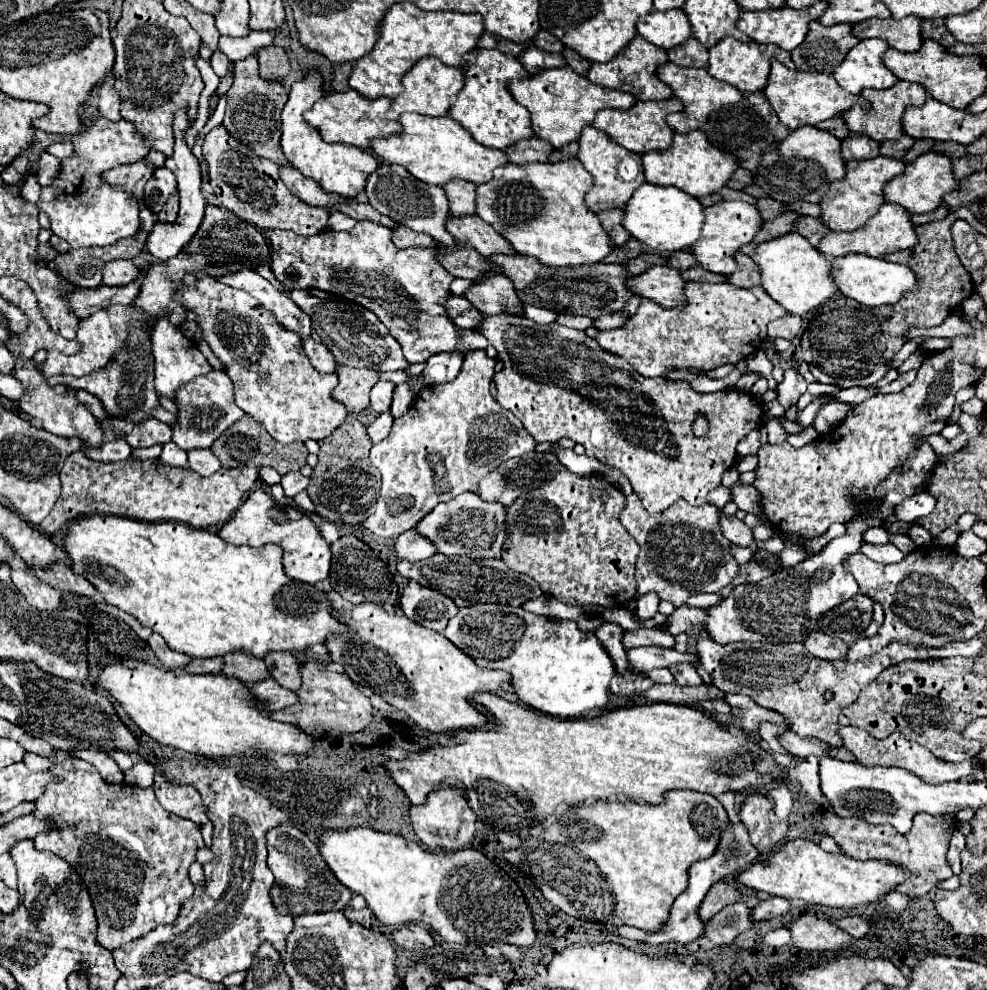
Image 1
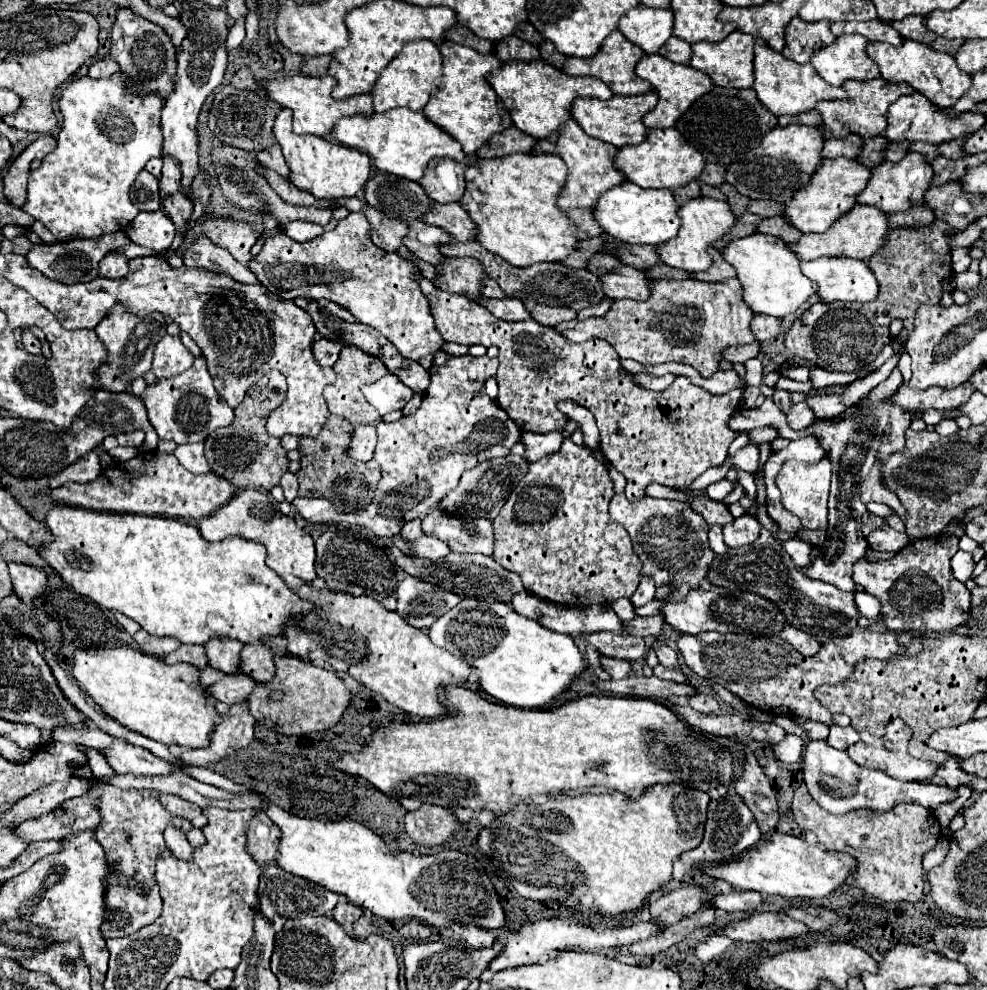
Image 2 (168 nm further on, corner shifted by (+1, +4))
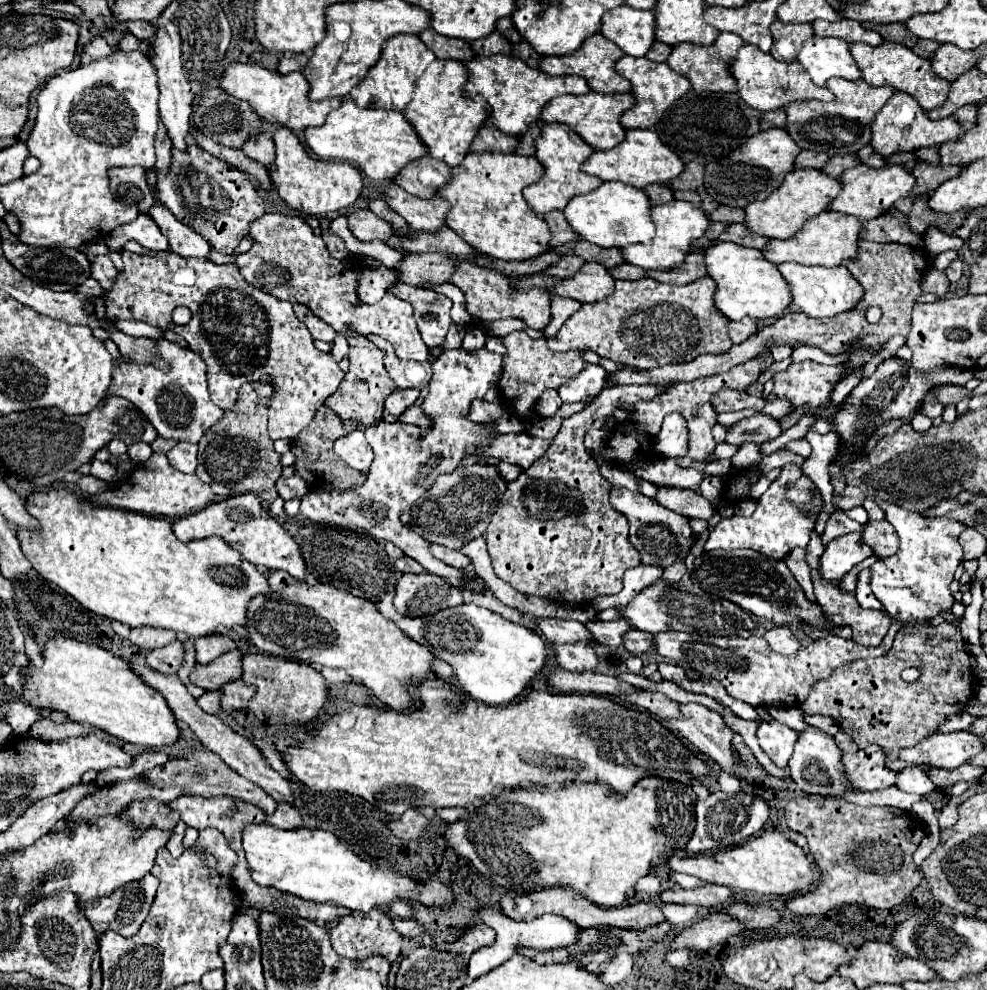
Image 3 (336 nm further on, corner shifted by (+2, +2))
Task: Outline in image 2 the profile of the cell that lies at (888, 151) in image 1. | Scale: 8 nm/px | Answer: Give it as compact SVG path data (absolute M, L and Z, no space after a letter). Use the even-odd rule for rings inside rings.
M885 136L867 138L867 140L865 140L865 146L863 146L863 150L861 150L861 154L859 154L857 160L859 160L861 164L869 166L869 168L877 166L879 162L885 160L885 156L881 156L881 152L885 152L887 144L889 144L889 140L885 140Z

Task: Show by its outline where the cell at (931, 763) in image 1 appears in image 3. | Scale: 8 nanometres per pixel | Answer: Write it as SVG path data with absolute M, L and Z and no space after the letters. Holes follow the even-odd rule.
M868 746L856 754L842 754L846 782L854 792L872 792L890 788L896 782L896 772L884 766L884 752L880 746Z

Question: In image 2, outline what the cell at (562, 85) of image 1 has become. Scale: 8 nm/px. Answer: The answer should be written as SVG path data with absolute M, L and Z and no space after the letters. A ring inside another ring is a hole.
M541 60L531 62L505 62L501 70L487 76L489 84L509 110L513 124L525 134L541 140L557 132L565 120L571 118L571 106L577 98L613 98L613 92L599 78L573 78Z

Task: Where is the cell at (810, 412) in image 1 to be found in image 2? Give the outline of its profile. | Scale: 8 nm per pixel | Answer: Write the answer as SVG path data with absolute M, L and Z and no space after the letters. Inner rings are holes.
M773 426L755 428L755 430L749 432L749 436L751 436L751 440L753 440L755 444L759 444L759 442L767 442L767 440L773 440L773 438L777 436L777 428L773 428Z

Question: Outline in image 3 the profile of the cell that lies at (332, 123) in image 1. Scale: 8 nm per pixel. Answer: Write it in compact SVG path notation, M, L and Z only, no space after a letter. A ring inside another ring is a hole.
M232 62L218 80L218 86L238 98L238 100L246 100L252 110L266 122L276 122L282 124L290 130L306 130L310 126L322 126L326 120L326 114L334 108L340 106L342 98L330 98L330 100L320 100L320 102L312 102L308 98L308 82L302 76L302 72L292 72L292 74L280 74L280 72L270 72L266 68L262 68L260 64L240 64L240 62Z

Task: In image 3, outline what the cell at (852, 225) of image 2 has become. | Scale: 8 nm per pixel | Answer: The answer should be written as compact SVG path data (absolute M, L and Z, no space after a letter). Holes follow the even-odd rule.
M824 210L824 214L810 218L810 222L806 222L802 226L802 230L798 230L792 238L768 240L768 244L762 248L762 252L764 252L764 258L774 264L798 262L798 264L808 264L808 266L838 266L844 260L856 256L858 234L860 234L860 220L858 218Z

